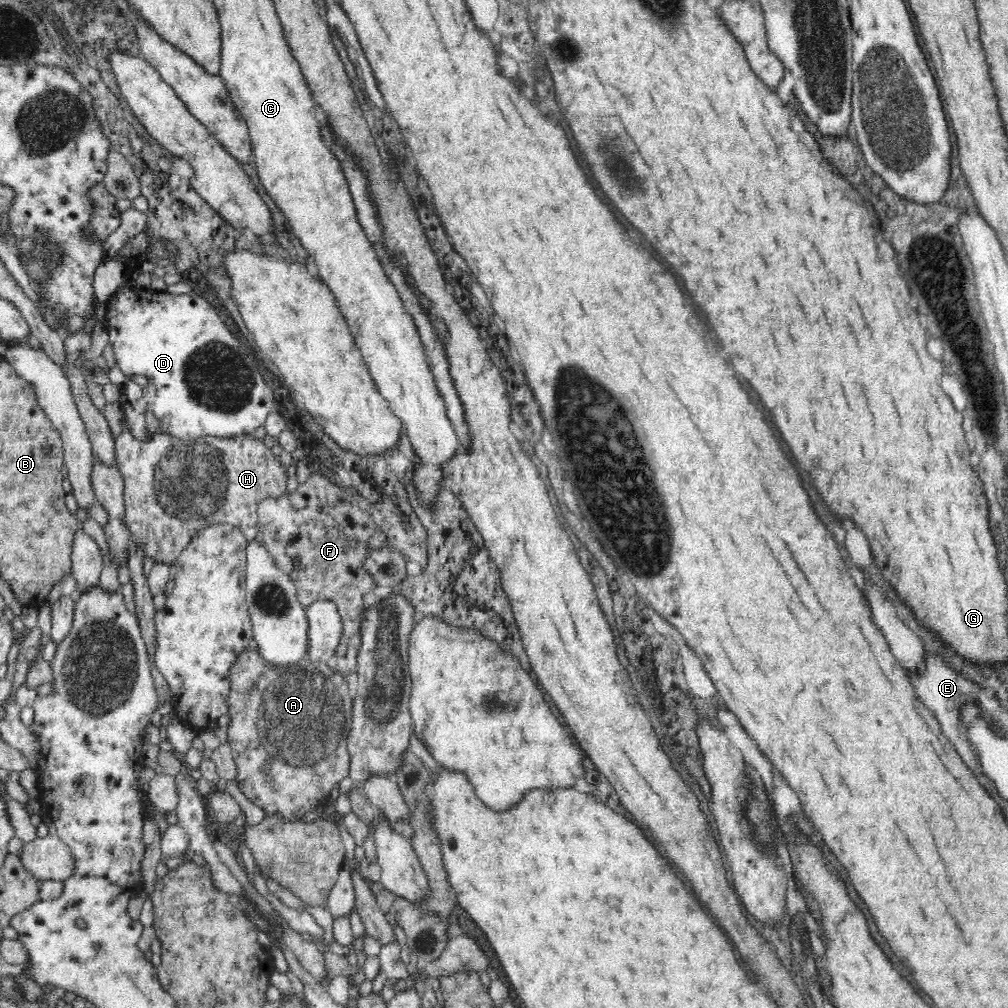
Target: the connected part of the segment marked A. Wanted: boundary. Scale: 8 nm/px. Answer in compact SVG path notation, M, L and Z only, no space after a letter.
M247 648L237 655L237 659L228 672L229 692L226 705L228 705L228 714L231 719L227 730L227 742L230 745L230 749L232 749L232 754L236 761L236 770L238 771L236 781L238 782L238 788L246 795L249 801L263 809L266 815L278 814L286 822L299 821L304 814L311 812L320 805L326 804L333 785L340 783L342 779L349 776L351 758L347 749L347 738L352 724L352 710L351 706L347 708L346 705L351 705L352 702L344 702L344 705L340 704L342 698L338 698L338 696L342 696L342 692L346 694L348 686L338 686L338 690L334 690L334 686L330 686L332 677L322 672L322 666L324 666L323 663L310 661L308 658L304 658L299 663L276 666L264 660L256 648Z

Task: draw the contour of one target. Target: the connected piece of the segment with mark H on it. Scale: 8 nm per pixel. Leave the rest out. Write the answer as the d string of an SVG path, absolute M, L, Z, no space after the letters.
M153 418L146 423L149 434L144 440L136 439L128 426L115 439L116 466L124 479L124 514L120 521L129 532L130 557L136 552L144 552L145 558L153 558L156 563L173 564L199 530L224 523L238 527L248 542L254 541L259 531L259 502L278 498L286 492L287 468L282 466L279 457L252 436L224 439L201 437L180 441L180 438L168 435L160 422Z

